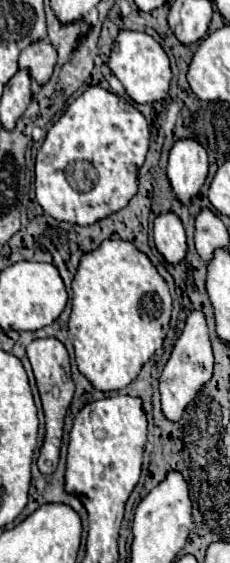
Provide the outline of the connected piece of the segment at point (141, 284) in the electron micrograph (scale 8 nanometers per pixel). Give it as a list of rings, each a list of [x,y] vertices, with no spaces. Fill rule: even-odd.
[[[104,241],[98,249],[84,255],[72,281],[72,315],[68,321],[76,365],[80,373],[98,391],[120,391],[128,387],[144,367],[144,363],[162,347],[168,333],[172,297],[166,281],[158,275],[150,259],[128,241]]]

